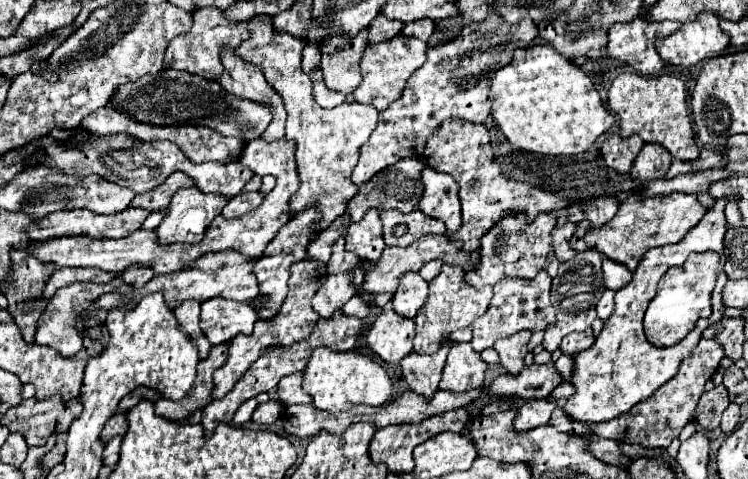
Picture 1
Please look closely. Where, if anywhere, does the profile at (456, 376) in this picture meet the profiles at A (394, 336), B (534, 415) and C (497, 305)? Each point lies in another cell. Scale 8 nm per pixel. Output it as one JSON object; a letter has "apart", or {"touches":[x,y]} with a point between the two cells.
{"A":"apart","B":"apart","C":{"touches":[473,348]}}

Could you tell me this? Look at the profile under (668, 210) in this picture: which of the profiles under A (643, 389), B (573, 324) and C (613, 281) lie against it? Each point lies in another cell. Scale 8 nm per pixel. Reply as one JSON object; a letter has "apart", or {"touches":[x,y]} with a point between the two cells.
{"A":{"touches":[673,243]},"B":{"touches":[597,250]},"C":{"touches":[618,263]}}

